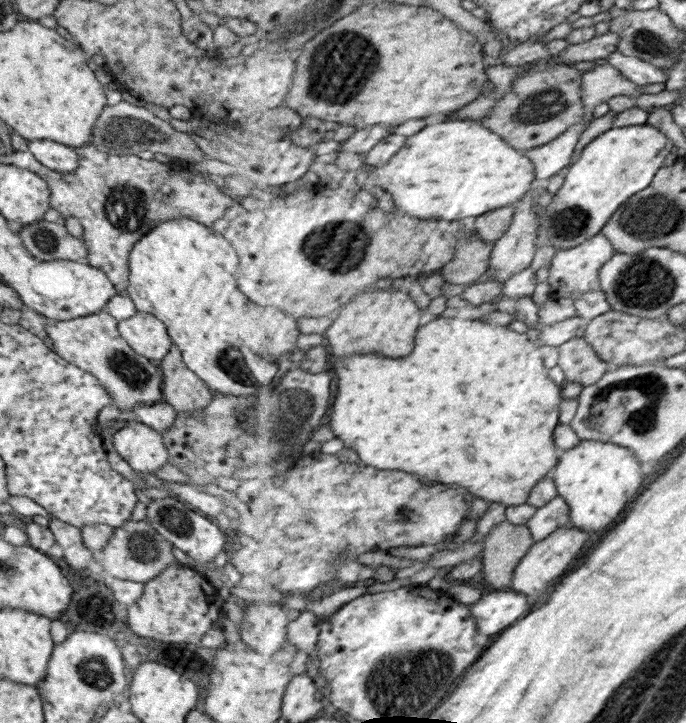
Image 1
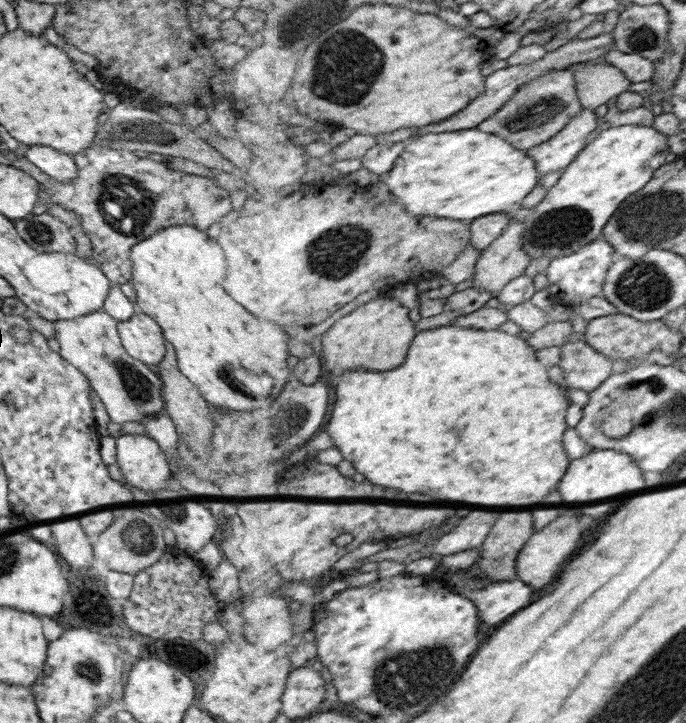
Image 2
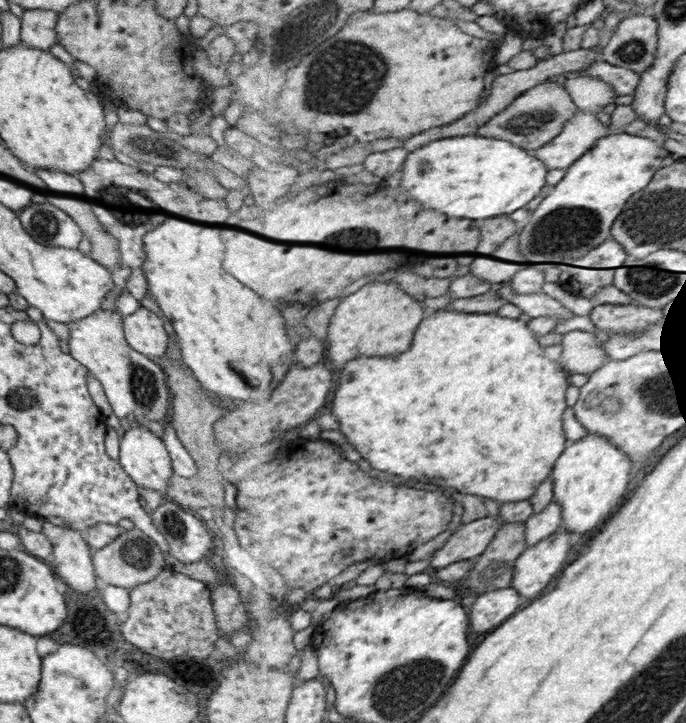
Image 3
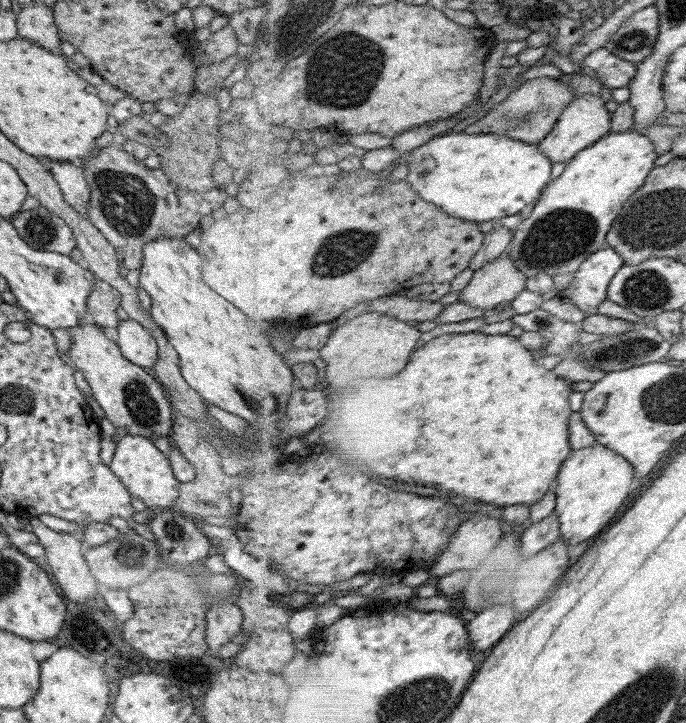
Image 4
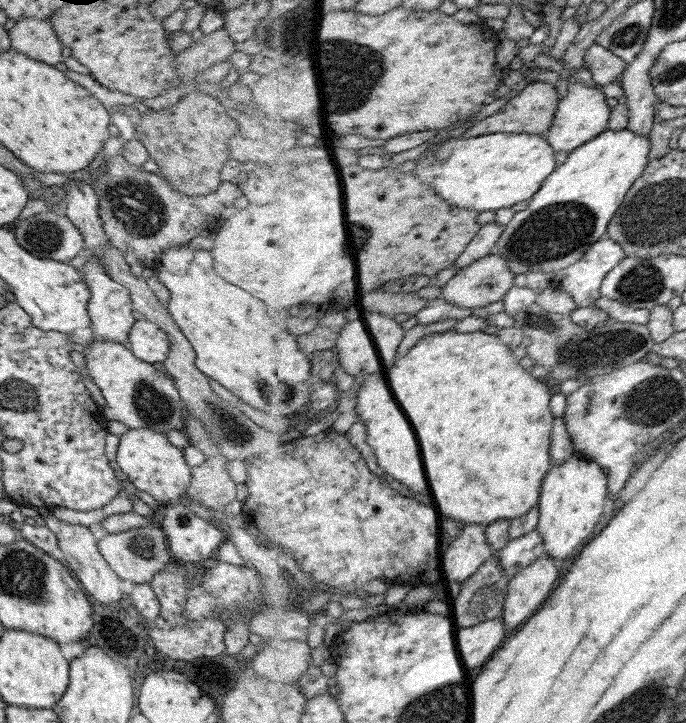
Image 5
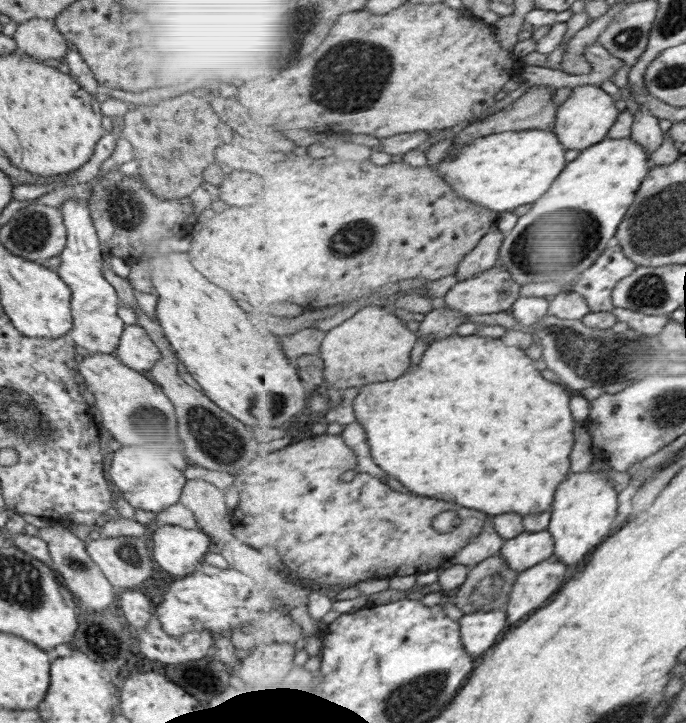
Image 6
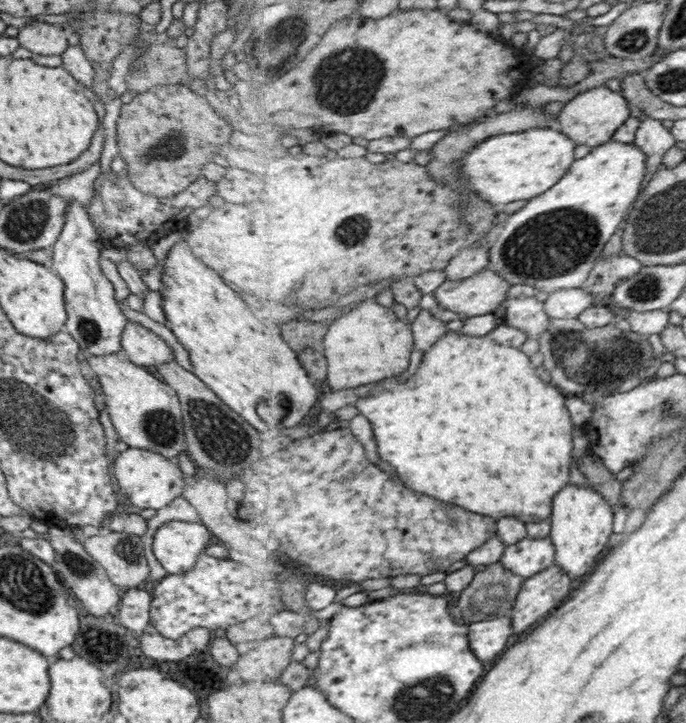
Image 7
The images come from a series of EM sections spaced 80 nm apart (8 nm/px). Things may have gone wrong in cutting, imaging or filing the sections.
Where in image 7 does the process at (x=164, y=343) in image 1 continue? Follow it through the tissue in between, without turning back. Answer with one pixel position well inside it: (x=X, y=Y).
(x=140, y=346)

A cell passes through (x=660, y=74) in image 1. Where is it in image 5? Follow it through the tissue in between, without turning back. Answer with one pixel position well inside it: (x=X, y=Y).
(x=606, y=68)

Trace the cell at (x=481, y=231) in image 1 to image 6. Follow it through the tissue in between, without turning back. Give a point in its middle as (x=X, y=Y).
(x=486, y=255)

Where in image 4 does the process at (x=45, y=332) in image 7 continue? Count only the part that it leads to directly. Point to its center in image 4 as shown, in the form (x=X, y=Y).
(x=52, y=287)

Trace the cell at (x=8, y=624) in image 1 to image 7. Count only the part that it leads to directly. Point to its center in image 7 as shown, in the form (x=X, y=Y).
(x=15, y=680)

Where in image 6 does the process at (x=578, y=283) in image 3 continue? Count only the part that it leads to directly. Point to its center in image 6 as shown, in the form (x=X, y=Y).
(x=598, y=285)

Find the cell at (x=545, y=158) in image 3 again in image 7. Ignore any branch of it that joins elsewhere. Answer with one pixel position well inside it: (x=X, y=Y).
(x=595, y=114)

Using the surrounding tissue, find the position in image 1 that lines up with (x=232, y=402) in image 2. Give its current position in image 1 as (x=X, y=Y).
(x=234, y=394)

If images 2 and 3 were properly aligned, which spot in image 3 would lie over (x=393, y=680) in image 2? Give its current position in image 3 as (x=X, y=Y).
(x=388, y=689)

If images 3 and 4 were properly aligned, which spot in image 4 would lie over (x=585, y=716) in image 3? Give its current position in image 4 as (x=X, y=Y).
(x=580, y=721)

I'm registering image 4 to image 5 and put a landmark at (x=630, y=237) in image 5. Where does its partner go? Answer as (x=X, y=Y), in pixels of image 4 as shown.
(x=631, y=247)

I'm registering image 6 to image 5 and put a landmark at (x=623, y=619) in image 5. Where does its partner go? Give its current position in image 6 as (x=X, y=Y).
(x=624, y=620)

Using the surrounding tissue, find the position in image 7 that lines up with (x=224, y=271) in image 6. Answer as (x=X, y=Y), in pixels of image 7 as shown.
(x=229, y=262)

